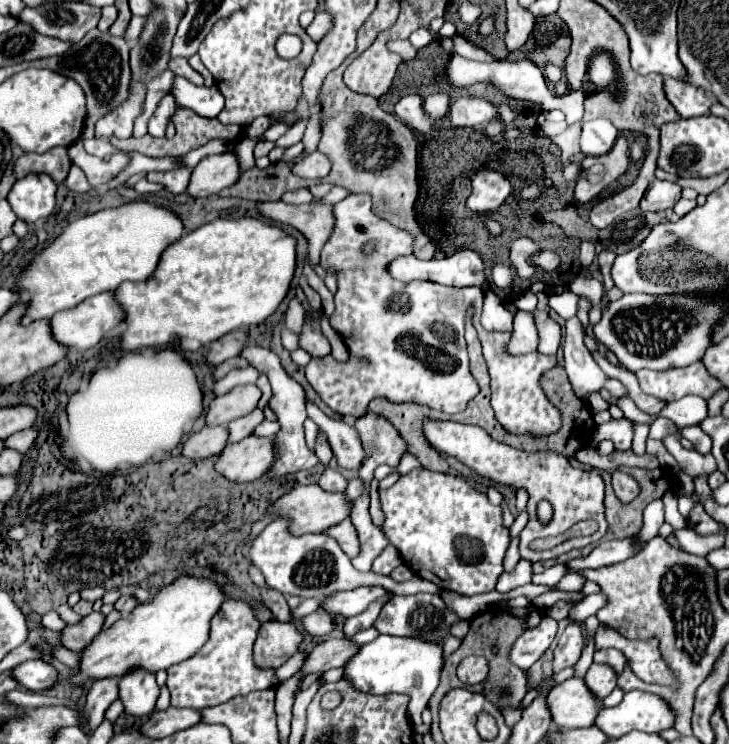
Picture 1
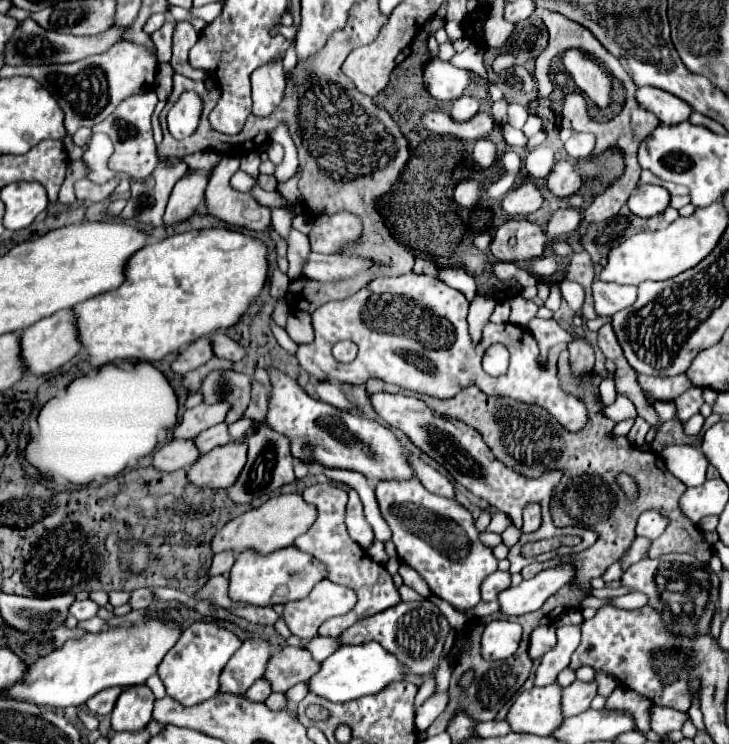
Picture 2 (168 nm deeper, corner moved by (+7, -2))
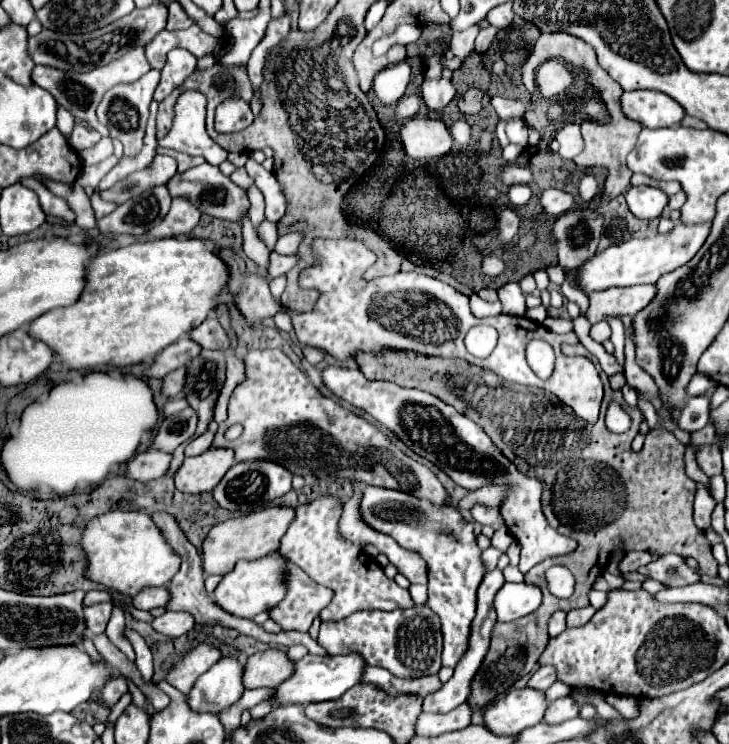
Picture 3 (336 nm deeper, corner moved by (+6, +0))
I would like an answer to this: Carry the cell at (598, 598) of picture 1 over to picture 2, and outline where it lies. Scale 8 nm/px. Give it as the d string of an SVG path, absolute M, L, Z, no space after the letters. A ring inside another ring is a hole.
M632 592L632 594L626 594L626 596L618 596L612 600L614 606L620 606L620 608L642 608L648 604L648 596L642 594L642 592Z

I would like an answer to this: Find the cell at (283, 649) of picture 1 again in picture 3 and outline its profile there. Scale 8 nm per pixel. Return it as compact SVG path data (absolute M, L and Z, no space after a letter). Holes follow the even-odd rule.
M225 656L209 668L193 686L187 702L195 712L219 714L231 708L245 692L243 686L245 664L243 658Z

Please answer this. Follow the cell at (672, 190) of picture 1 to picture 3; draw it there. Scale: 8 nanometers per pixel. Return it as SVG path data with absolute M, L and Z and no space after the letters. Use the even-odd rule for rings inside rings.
M631 186L625 198L629 210L643 220L653 220L661 216L663 208L667 206L667 194L653 186Z

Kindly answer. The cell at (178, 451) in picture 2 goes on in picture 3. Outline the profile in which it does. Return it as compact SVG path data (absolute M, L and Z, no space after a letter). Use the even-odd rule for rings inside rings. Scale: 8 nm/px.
M151 448L147 452L137 454L135 458L127 462L127 476L133 480L141 480L141 482L161 478L167 474L171 460L173 460L173 454Z

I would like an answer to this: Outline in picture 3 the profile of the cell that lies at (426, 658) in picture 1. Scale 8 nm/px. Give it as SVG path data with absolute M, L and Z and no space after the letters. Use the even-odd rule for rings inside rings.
M307 654L295 664L295 674L285 680L285 684L277 686L277 704L285 702L299 702L299 704L311 704L311 702L325 702L325 700L337 700L341 698L349 688L355 684L361 684L361 672L365 670L365 660L353 654L345 656L313 656Z

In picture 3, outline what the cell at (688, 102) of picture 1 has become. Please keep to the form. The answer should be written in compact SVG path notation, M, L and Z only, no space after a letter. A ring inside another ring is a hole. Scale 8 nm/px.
M653 90L625 92L621 106L631 120L641 122L645 128L675 126L685 116L685 110L673 98Z

